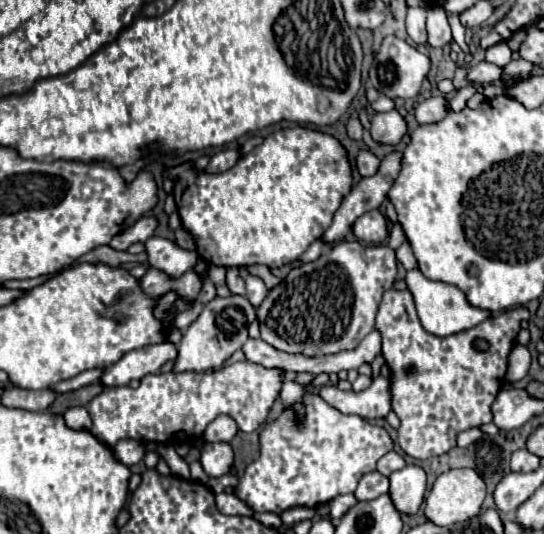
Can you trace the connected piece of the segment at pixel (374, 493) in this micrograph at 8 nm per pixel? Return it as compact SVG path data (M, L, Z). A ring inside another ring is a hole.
M369 472L359 480L355 496L357 500L373 500L381 494L387 494L387 490L389 490L389 480L383 474Z

